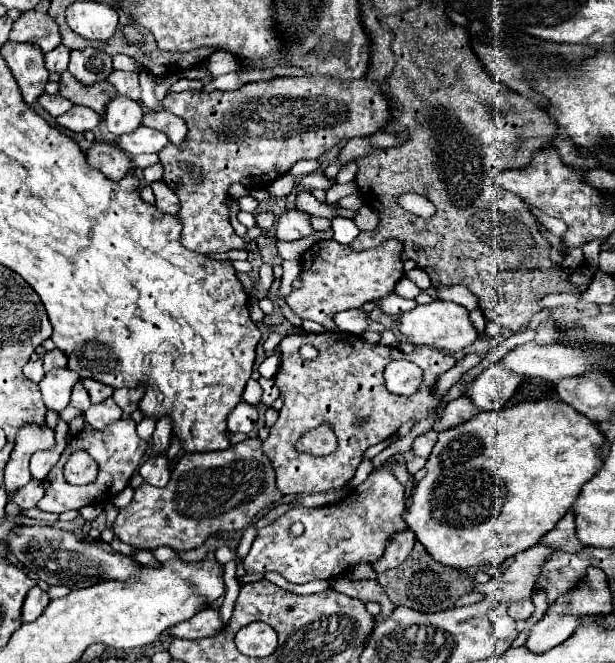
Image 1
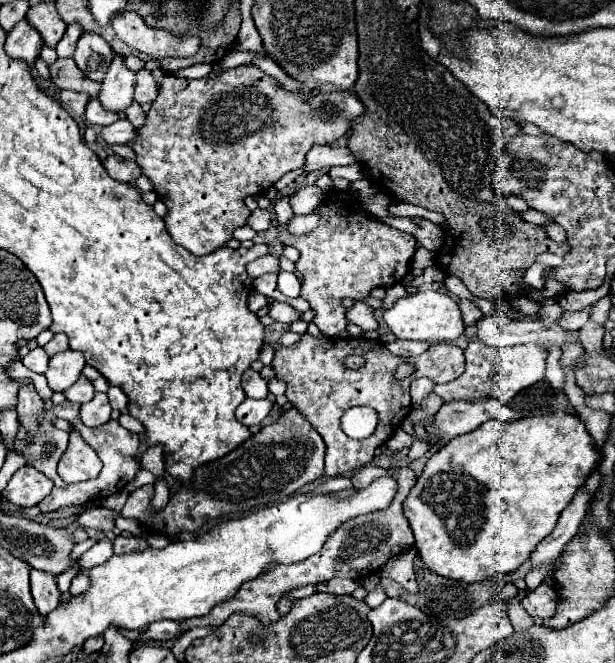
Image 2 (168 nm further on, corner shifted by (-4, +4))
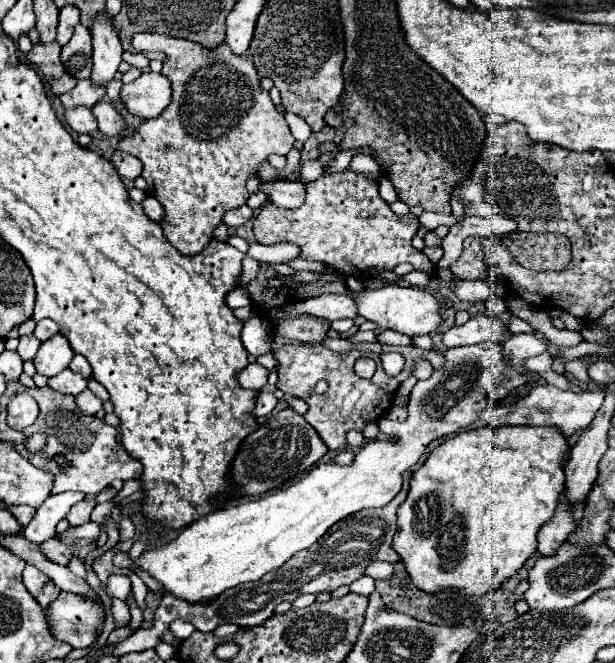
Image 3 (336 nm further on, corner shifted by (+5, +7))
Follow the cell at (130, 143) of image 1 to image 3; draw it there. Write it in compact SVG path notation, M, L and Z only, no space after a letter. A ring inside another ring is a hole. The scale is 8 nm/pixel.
M69 107L65 109L65 121L77 133L93 133L97 129L97 119L87 107Z

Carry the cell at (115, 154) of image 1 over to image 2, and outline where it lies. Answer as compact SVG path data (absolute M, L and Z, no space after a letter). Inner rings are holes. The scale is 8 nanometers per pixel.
M110 154L102 164L112 178L128 182L128 184L134 184L136 178L142 176L142 168L136 164L135 160L124 160L116 154Z

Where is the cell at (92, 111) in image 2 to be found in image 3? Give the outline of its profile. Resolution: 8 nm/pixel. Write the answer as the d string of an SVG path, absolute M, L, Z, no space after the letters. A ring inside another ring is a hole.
M101 101L93 107L93 113L95 113L95 119L99 123L99 131L105 135L105 137L121 137L123 131L127 129L127 123L125 119L121 117L119 111L115 111L115 107L109 103L109 101Z

